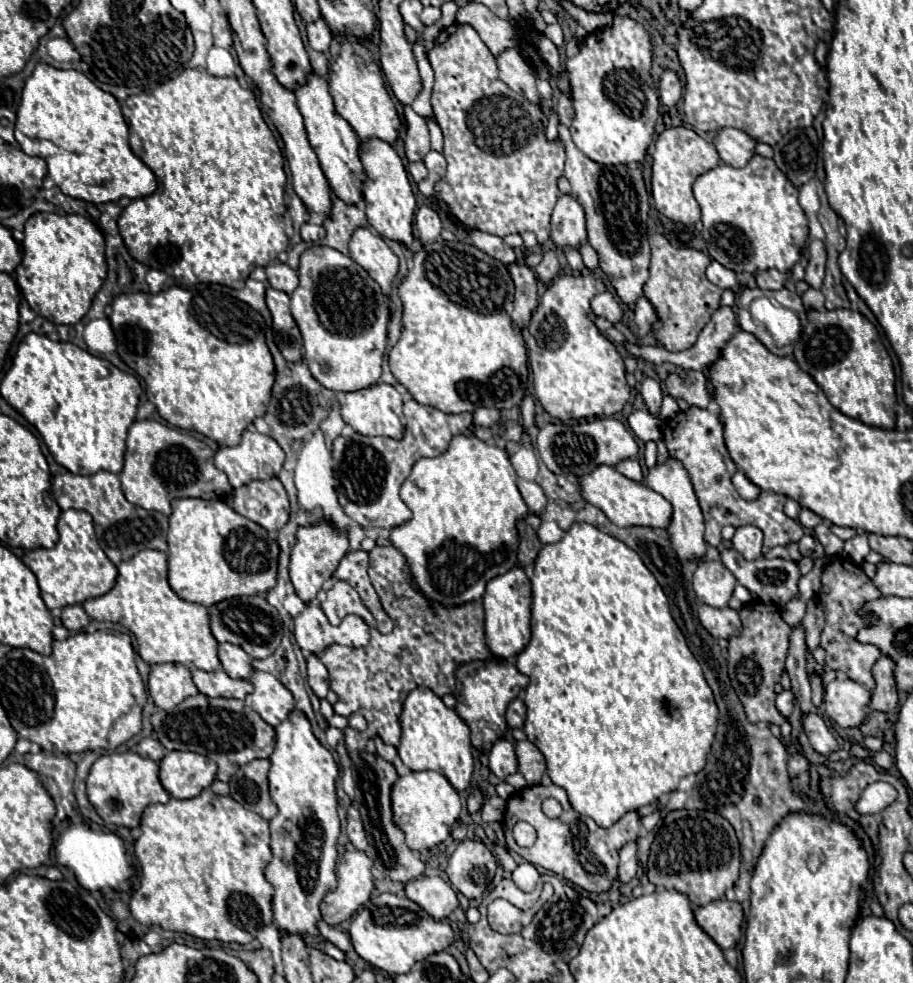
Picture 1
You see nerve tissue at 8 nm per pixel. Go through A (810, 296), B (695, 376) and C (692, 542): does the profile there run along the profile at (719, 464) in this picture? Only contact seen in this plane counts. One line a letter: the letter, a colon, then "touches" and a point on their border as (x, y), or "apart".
A: apart
B: touches (699, 407)
C: touches (694, 493)

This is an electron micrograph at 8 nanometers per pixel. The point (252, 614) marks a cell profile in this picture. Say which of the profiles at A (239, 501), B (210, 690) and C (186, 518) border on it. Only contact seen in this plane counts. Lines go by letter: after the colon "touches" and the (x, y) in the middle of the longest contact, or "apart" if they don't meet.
A: apart
B: apart
C: touches (237, 597)

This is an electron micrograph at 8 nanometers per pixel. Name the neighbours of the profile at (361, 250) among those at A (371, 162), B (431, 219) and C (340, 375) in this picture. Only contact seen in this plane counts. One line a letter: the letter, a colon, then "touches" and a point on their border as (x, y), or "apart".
A: touches (377, 232)
B: apart
C: touches (369, 275)

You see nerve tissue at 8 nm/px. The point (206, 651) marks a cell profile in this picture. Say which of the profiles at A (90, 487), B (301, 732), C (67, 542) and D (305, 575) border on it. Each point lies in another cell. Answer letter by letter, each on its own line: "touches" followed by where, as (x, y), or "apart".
A: touches (140, 551)
B: apart
C: touches (108, 590)
D: apart

